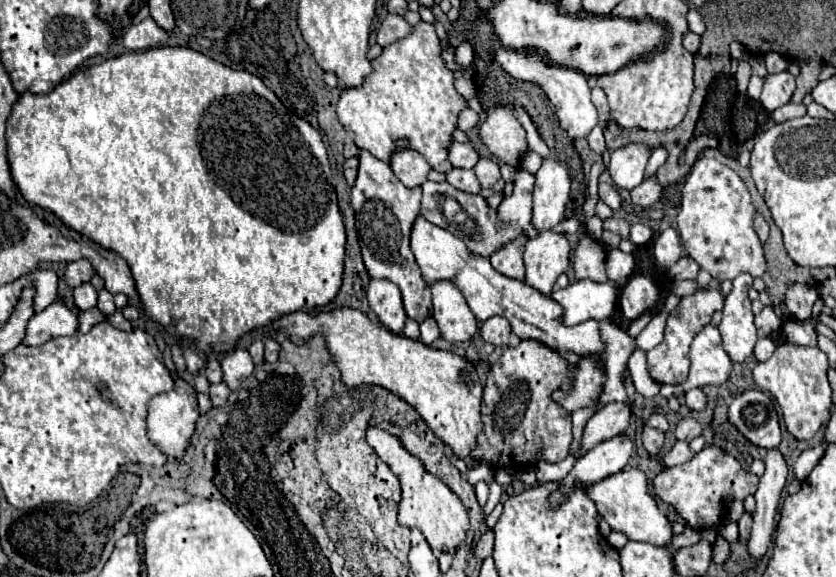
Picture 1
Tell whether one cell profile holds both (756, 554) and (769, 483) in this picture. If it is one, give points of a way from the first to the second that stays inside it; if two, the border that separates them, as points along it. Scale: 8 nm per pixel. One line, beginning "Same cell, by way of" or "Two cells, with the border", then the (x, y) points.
Same cell, by way of (767, 531)

